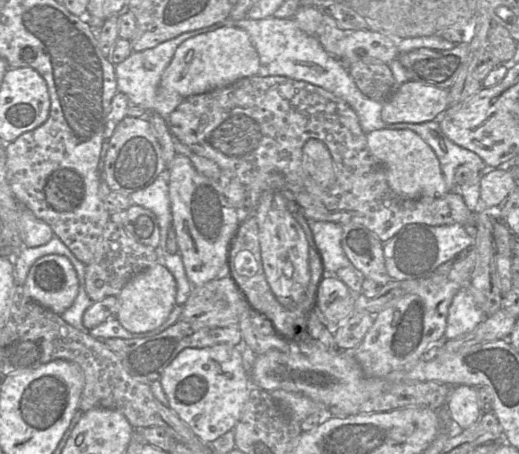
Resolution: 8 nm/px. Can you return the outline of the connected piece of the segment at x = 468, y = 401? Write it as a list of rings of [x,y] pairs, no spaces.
[[[457,385],[453,387],[446,402],[446,409],[453,422],[465,430],[473,425],[483,413],[478,405],[478,395],[475,387]]]

